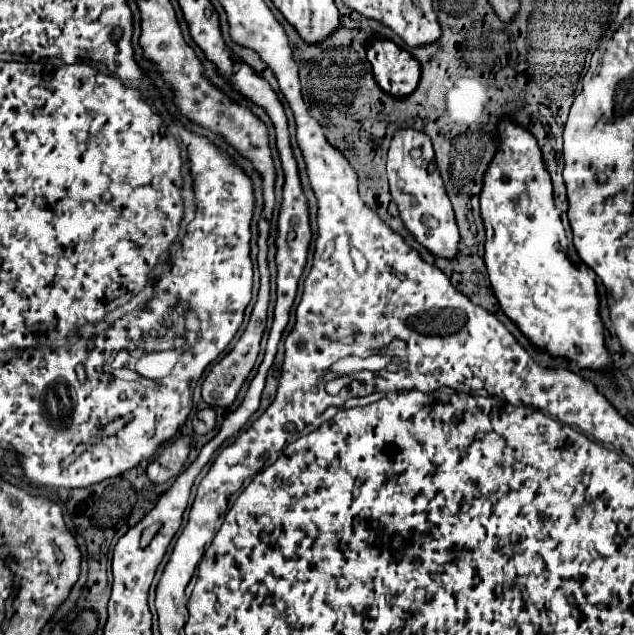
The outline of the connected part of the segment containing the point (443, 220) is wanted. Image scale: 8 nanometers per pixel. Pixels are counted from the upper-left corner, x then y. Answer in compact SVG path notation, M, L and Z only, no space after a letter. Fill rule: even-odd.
M398 129L390 141L386 171L392 199L396 201L400 217L408 231L434 255L454 257L458 253L460 241L458 225L454 221L454 209L444 191L444 183L438 173L434 149L428 135L418 129ZM410 197L414 197L414 201Z

